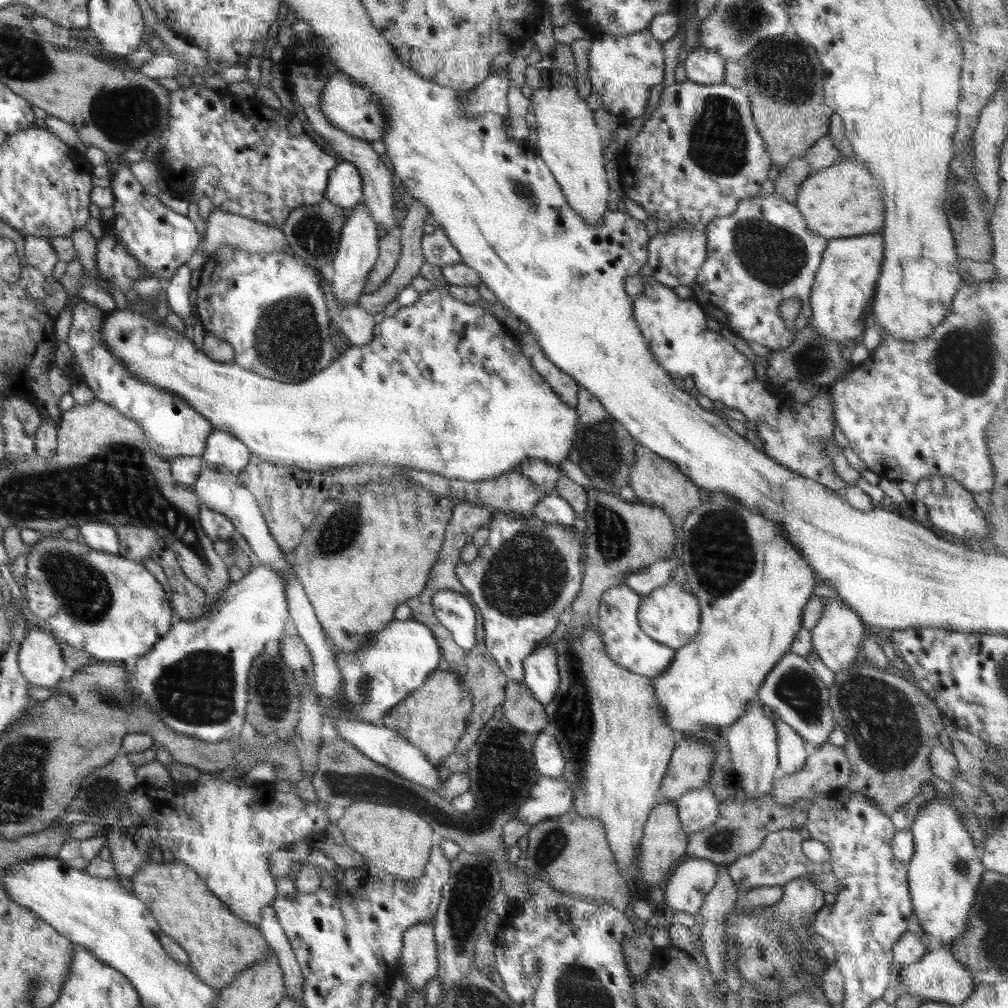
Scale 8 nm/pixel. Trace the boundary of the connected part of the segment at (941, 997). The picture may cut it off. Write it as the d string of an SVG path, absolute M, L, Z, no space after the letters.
M941 944L937 949L927 950L916 964L902 965L898 987L900 995L903 995L903 992L908 992L911 996L920 996L924 1002L940 1001L950 1003L955 1007L959 1007L960 1004L968 1000L976 990L974 977L966 969L966 965L954 957L951 946L952 944Z

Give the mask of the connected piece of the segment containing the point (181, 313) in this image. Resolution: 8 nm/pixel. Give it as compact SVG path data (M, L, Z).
M187 263L182 264L176 270L174 277L169 279L170 283L165 288L167 297L164 302L169 306L169 309L174 311L185 322L193 318L191 312L192 306L189 300L189 295L193 290L190 285L192 272Z

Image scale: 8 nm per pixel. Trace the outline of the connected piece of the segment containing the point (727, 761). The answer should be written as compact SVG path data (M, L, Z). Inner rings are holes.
M711 726L687 734L685 739L693 742L707 743L713 751L712 769L709 773L707 788L716 797L719 806L719 815L716 822L694 832L687 838L689 844L685 858L695 857L710 860L718 866L734 863L742 856L748 856L758 850L762 842L770 832L778 830L792 829L798 831L807 822L807 812L802 811L798 806L780 805L772 800L770 793L760 798L748 798L738 784L739 775L732 767L731 753L729 752L728 742L725 740L724 729L719 726Z

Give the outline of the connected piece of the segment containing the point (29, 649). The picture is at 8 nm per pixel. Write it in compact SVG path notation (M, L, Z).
M45 627L30 628L26 633L20 644L19 668L29 683L44 688L58 685L69 673L60 646Z

